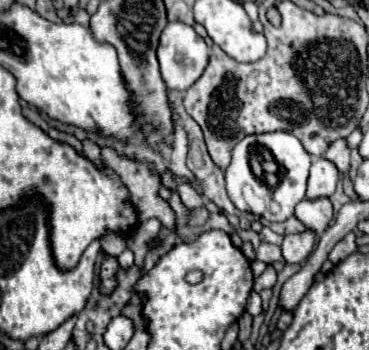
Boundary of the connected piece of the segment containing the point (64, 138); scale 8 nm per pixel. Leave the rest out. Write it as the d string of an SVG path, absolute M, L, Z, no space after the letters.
M51 128L48 131L48 135L59 141L62 144L68 144L68 146L72 146L80 156L84 156L84 148L82 148L82 142L80 142L73 134L69 134L66 132L57 131L55 128Z

